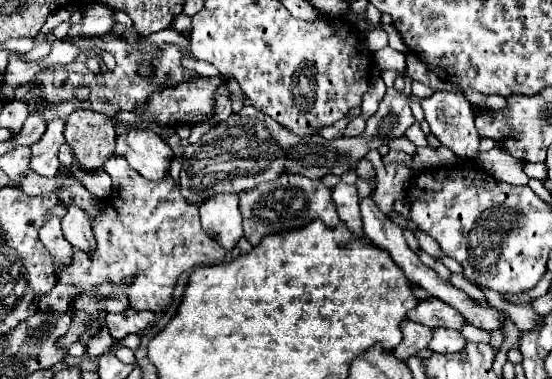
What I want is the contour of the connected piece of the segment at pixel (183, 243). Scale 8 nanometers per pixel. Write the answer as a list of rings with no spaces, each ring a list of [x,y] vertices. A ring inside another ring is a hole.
[[[117,154],[111,156],[103,168],[113,178],[113,192],[111,200],[103,202],[103,214],[93,224],[97,250],[93,256],[73,250],[73,264],[57,276],[55,288],[37,300],[41,312],[67,312],[69,304],[75,300],[73,294],[67,294],[69,288],[77,288],[79,292],[99,288],[103,296],[123,290],[129,294],[129,306],[133,310],[165,312],[171,306],[171,294],[181,272],[217,264],[225,258],[223,248],[203,232],[199,208],[183,200],[175,180],[149,182]],[[127,276],[135,278],[133,286],[123,284]]]

